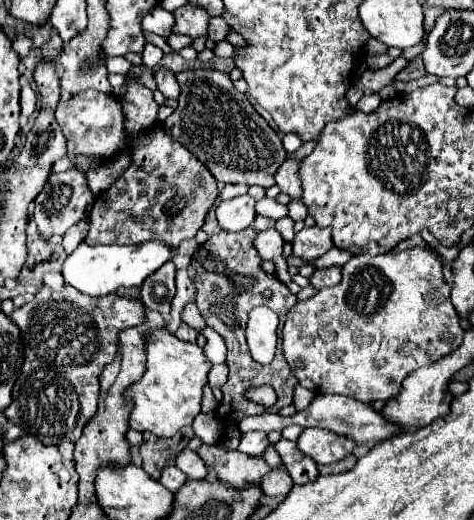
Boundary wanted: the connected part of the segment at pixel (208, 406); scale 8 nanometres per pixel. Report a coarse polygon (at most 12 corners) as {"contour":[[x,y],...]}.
{"contour":[[211,387],[203,388],[201,412],[215,411],[215,401]]}

